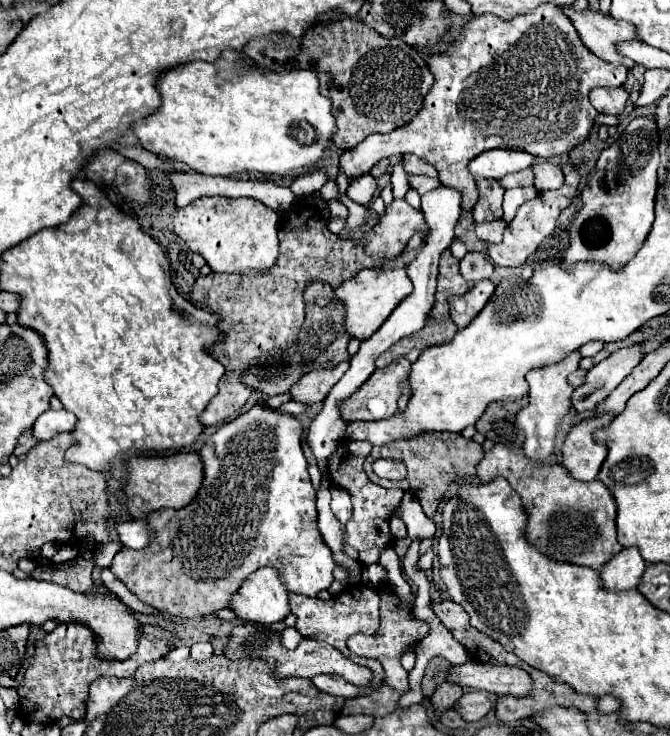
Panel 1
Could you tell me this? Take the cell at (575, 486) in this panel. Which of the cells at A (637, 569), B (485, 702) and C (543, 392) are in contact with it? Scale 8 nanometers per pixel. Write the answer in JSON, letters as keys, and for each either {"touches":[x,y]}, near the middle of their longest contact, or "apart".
{"A":{"touches":[611,558]},"B":"apart","C":{"touches":[532,459]}}

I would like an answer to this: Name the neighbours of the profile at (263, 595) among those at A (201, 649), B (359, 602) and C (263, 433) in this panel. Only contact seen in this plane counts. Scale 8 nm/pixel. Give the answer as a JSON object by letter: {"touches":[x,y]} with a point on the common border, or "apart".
{"A":"apart","B":{"touches":[289,602]},"C":{"touches":[255,571]}}

